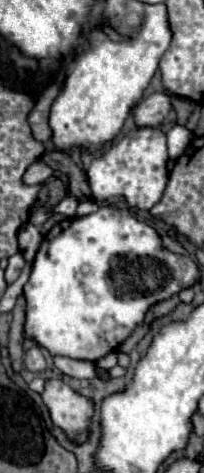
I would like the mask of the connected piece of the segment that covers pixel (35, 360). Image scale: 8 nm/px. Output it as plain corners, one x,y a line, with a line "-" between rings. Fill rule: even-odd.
33,346
25,352
25,368
31,372
45,370
45,354
41,352
39,346

